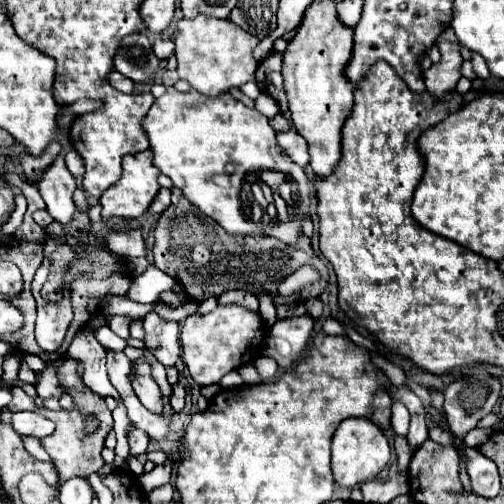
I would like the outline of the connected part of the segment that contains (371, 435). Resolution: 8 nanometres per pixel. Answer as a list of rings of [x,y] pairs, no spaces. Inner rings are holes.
[[[345,419],[335,431],[331,449],[333,449],[333,457],[331,457],[333,479],[335,479],[335,483],[339,483],[341,487],[347,487],[347,489],[375,479],[385,469],[385,465],[389,463],[389,457],[391,457],[391,447],[389,447],[389,441],[385,439],[383,431],[367,419]]]

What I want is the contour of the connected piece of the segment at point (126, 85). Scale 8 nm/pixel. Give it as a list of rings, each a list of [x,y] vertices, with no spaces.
[[[111,71],[111,73],[107,75],[107,79],[109,79],[109,83],[111,83],[117,91],[121,91],[121,93],[133,93],[133,81],[127,79],[127,77],[123,77],[123,75],[119,75],[117,71]]]

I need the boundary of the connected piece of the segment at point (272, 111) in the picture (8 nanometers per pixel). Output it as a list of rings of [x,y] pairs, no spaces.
[[[261,93],[257,99],[255,99],[255,109],[265,115],[265,117],[275,117],[279,113],[279,103],[275,103],[275,99],[271,99],[267,93]]]

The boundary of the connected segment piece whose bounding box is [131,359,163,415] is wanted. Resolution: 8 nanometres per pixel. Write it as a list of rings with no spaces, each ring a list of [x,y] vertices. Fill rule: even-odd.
[[[139,359],[133,363],[133,391],[135,395],[139,397],[139,401],[151,411],[151,413],[157,413],[161,415],[163,413],[163,401],[161,401],[161,393],[159,393],[159,387],[157,383],[153,381],[151,377],[151,367],[145,359]]]

